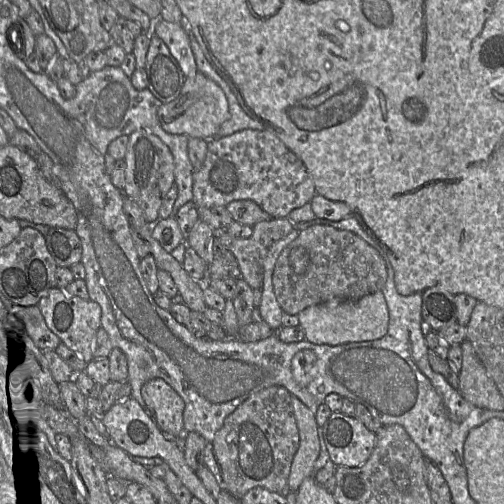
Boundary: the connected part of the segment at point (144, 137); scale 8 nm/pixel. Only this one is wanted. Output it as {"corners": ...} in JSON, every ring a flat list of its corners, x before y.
{"corners":[[141,129,129,135,124,161,126,179,123,193,125,197,139,205,149,225,153,225,160,219,159,209,164,197,175,184,175,164,172,153,159,137]]}

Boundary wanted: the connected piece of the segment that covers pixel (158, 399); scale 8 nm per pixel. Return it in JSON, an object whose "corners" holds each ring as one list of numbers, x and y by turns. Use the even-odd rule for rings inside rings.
{"corners":[[155,378,143,386,142,397,159,428,170,438,182,438,185,402,174,388,162,378]]}

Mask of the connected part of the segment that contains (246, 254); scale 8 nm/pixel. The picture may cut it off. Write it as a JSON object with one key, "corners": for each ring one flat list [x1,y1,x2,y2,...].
{"corners":[[287,217,271,218,270,220,261,221,252,226,253,233,249,238,236,238,230,235,226,230,216,232,216,237,237,259,241,278,243,278,253,290,259,290,263,284,263,266,269,249,278,240,286,237,294,229,294,225,295,224]]}

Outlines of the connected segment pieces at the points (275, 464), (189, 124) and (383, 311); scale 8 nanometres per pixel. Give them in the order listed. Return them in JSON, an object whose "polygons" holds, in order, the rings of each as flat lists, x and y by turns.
{"polygons":[[[270,386,252,395,226,417,211,441,224,491,241,499,250,489,262,487,286,496,288,476,299,447,299,431,292,395,282,386]],[[200,71,185,78,179,96,163,103,157,111,161,127,169,134,184,134,188,137,213,140,221,125,230,117,228,101,223,90]],[[381,290,357,300,329,301,310,306,298,314,305,340,313,344,336,346,349,342,376,340,383,337,388,329,388,306]]]}

